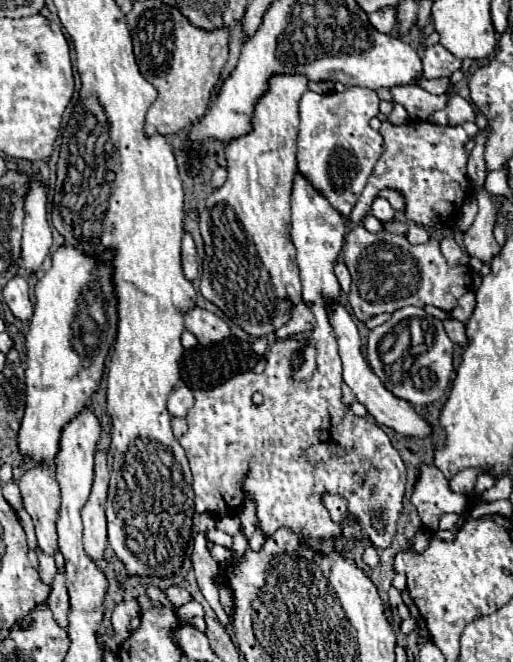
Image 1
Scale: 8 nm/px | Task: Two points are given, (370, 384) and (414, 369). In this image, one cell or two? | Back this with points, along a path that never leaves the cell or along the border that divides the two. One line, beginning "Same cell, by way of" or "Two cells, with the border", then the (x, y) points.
Two cells, with the border (364, 348), (365, 357), (370, 364), (371, 370), (381, 380), (383, 386), (391, 394), (406, 400), (417, 409)

